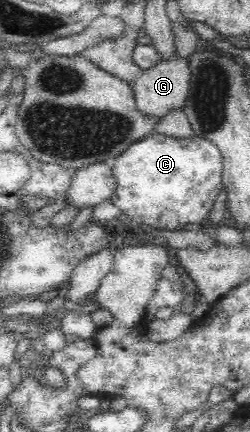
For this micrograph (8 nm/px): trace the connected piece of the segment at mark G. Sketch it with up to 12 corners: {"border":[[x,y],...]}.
{"border":[[160,56],[132,81],[139,110],[180,108],[186,58]]}

